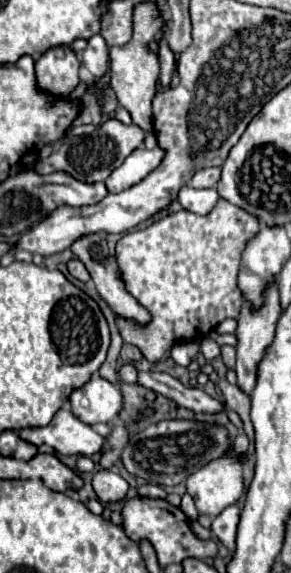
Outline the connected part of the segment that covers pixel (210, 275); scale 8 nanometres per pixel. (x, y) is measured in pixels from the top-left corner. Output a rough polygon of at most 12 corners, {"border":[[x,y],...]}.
{"border":[[220,199],[116,243],[152,313],[122,339],[156,363],[240,313],[244,241],[260,229]]}

